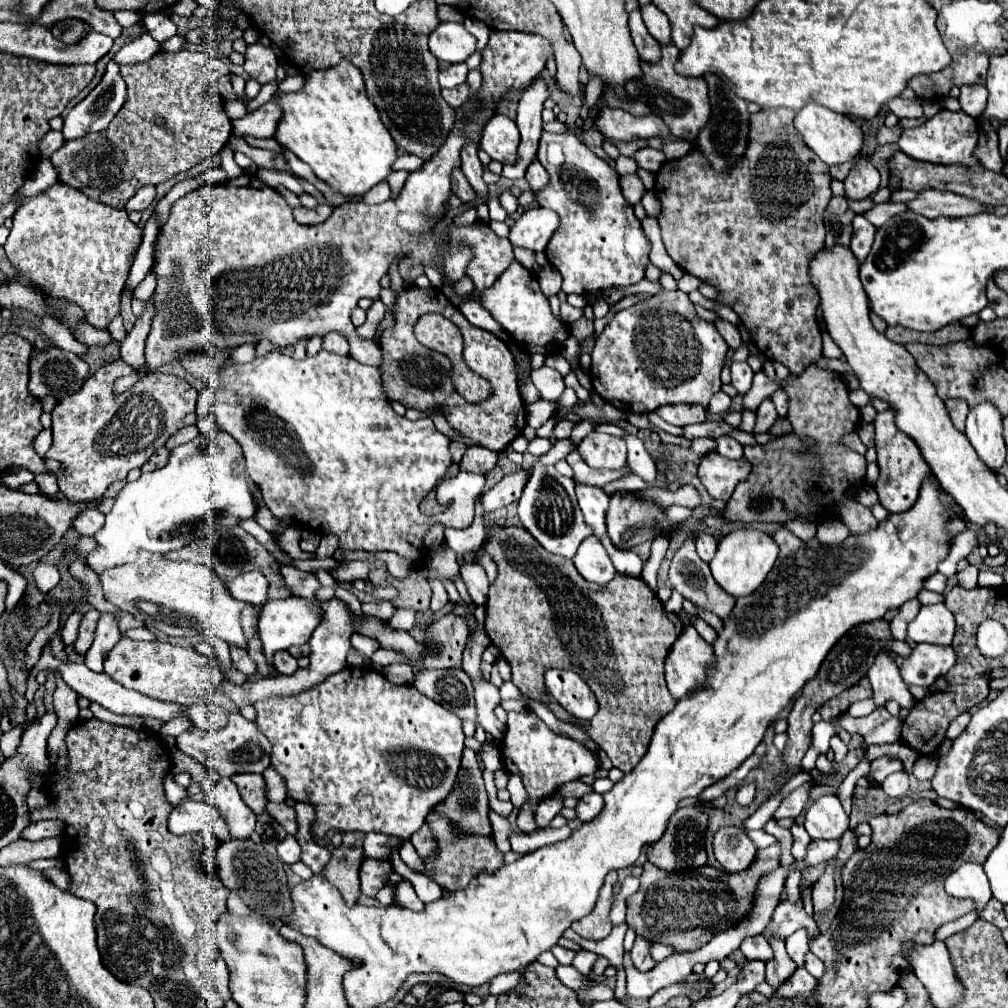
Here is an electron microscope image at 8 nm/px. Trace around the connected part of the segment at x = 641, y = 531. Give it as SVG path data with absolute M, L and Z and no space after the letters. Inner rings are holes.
M616 491L610 495L610 505L608 505L608 515L606 515L606 527L608 527L608 537L612 539L616 549L632 549L640 543L654 541L656 537L672 537L682 525L672 523L666 517L666 509L660 507L658 501L646 499L642 491Z

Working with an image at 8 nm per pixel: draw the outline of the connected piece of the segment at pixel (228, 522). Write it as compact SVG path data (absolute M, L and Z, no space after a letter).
M222 431L208 447L208 439L198 435L190 443L172 449L166 467L152 473L142 473L138 481L126 483L118 493L112 511L106 515L104 527L92 537L96 549L86 555L84 563L94 573L134 563L138 551L168 553L184 545L204 539L206 531L232 527L240 519L254 517L254 495L244 477L234 477L232 465L242 455L242 447Z

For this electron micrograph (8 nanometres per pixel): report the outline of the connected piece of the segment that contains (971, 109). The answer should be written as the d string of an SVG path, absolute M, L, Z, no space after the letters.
M964 85L960 87L960 105L962 105L962 111L966 115L972 115L974 119L978 119L982 113L984 113L984 107L986 107L986 99L988 99L988 91L984 85Z

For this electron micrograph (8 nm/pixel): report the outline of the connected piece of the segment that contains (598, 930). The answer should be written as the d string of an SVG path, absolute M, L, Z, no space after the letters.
M612 871L606 881L604 887L600 891L600 899L596 903L596 909L582 917L580 921L572 923L572 929L584 937L584 939L604 939L608 937L608 933L612 931L612 923L610 923L610 909L612 909L612 901L614 901L614 887L618 885L618 875Z

